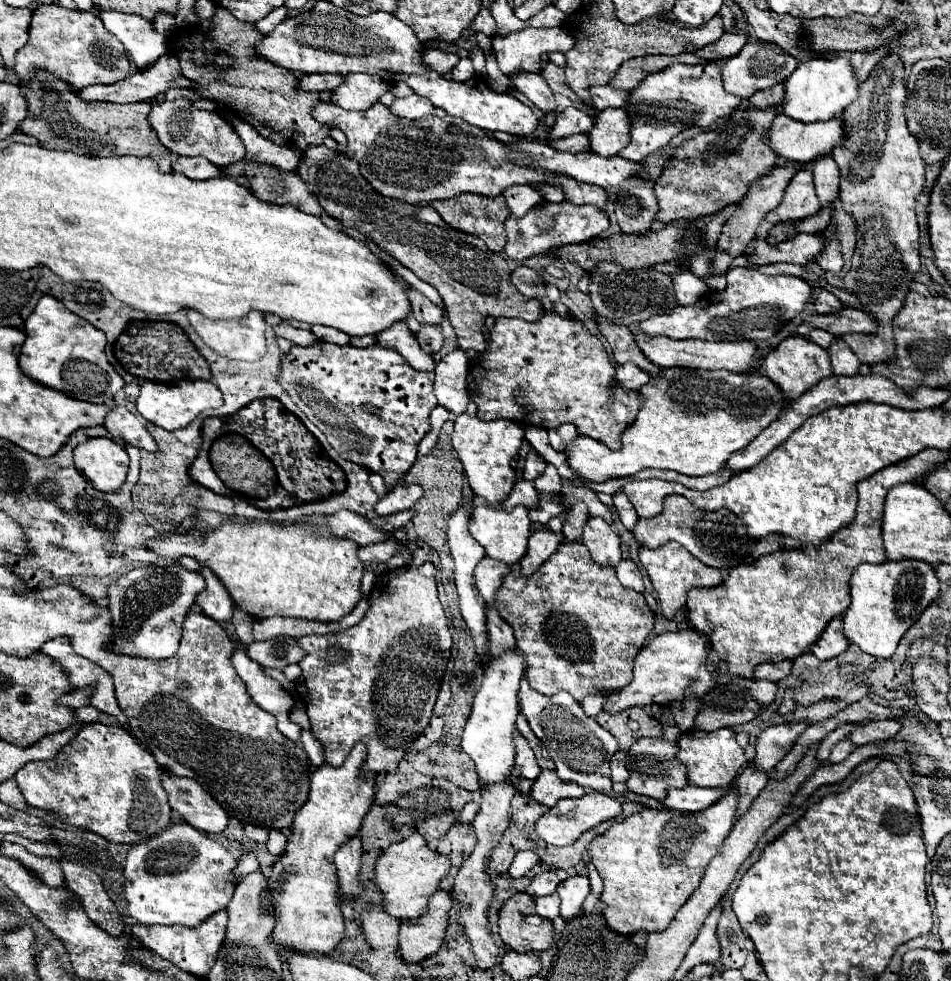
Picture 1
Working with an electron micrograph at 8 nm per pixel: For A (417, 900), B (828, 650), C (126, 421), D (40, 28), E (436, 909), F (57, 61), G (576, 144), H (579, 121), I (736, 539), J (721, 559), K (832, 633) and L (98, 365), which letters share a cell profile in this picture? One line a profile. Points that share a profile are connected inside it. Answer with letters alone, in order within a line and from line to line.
A
B K
C
D F
E
G
H
I J
L

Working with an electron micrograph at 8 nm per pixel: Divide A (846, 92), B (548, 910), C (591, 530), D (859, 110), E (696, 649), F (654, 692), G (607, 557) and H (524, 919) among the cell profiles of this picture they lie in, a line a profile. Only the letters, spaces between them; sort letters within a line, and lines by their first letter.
A
B
C G
D
E F
H

